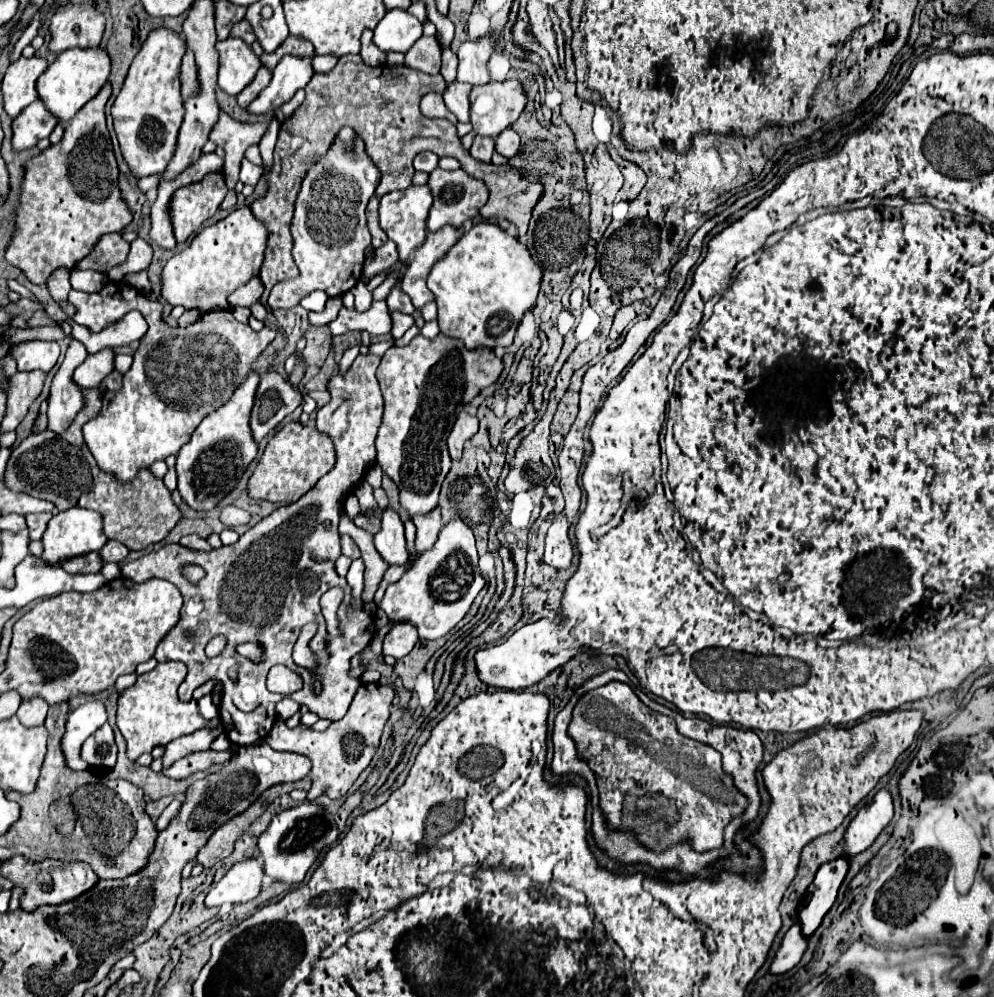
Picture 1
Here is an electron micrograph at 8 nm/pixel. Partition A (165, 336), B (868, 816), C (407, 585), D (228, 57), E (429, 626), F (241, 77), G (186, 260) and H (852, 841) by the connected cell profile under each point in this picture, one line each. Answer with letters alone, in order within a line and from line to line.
A
B H
C E
D F
G

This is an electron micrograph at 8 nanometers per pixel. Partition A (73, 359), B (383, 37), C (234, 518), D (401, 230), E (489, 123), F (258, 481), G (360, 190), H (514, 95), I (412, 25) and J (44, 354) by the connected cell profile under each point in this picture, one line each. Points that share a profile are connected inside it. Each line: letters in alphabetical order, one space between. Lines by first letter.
A
B I
C
D
E H
F
G
J

